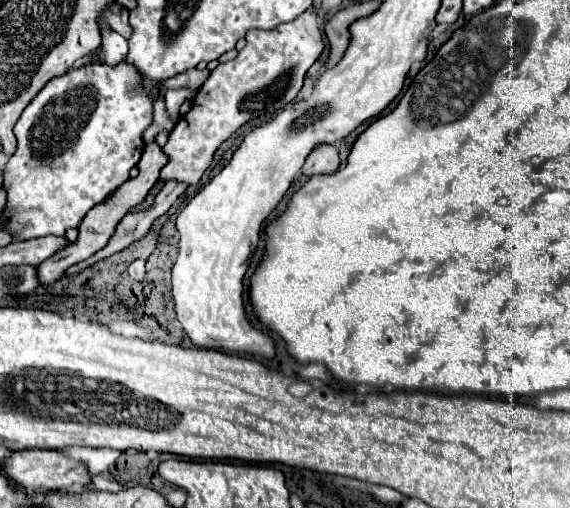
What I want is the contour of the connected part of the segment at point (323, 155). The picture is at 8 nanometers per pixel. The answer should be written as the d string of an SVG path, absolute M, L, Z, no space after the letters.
M318 144L306 158L302 174L304 176L332 174L338 168L338 164L340 164L340 158L338 158L336 144Z

